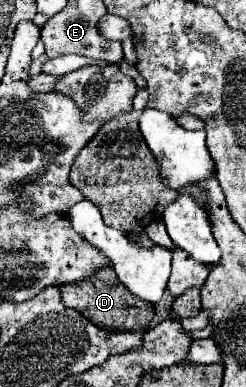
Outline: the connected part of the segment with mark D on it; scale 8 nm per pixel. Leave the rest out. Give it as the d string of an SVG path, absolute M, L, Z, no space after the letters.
M100 268L98 272L90 274L88 278L72 284L62 284L62 302L66 308L74 308L82 312L92 324L98 324L98 328L108 328L108 330L138 330L138 328L148 328L152 318L154 318L154 306L150 302L140 300L134 296L114 274L112 268Z

